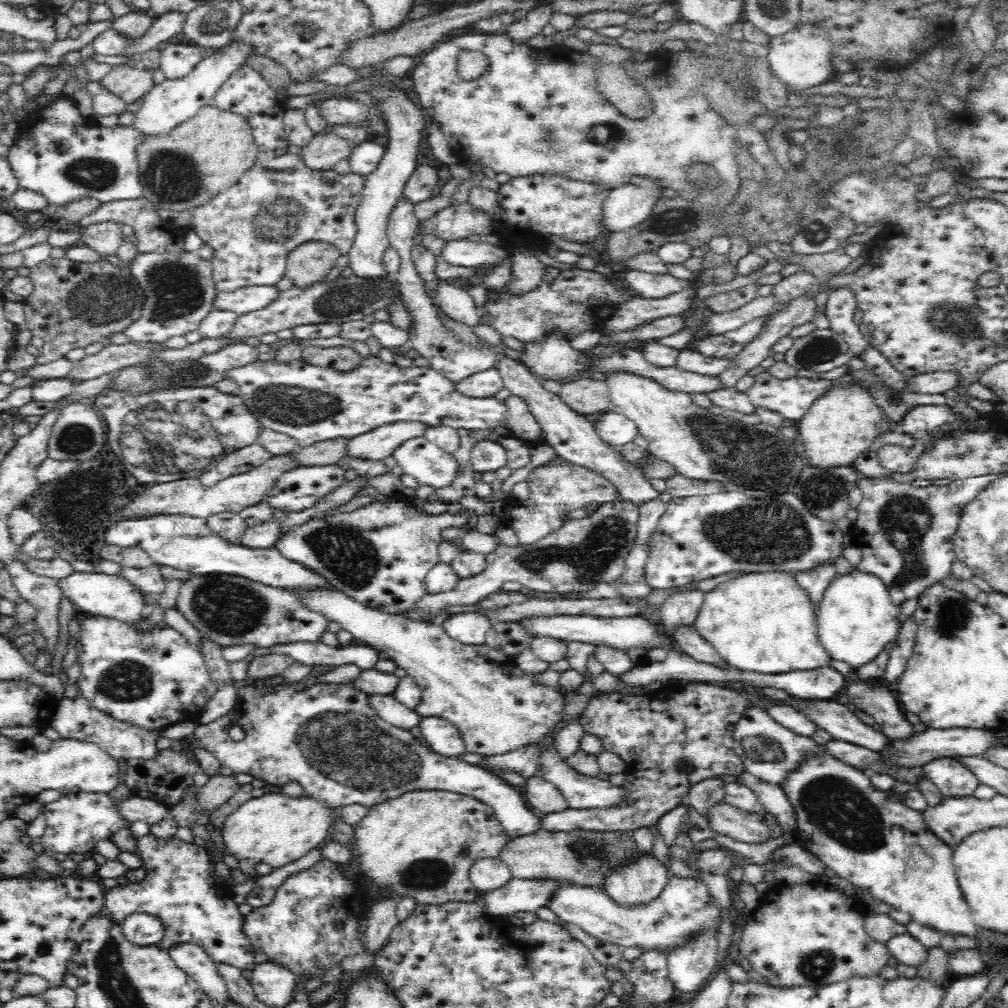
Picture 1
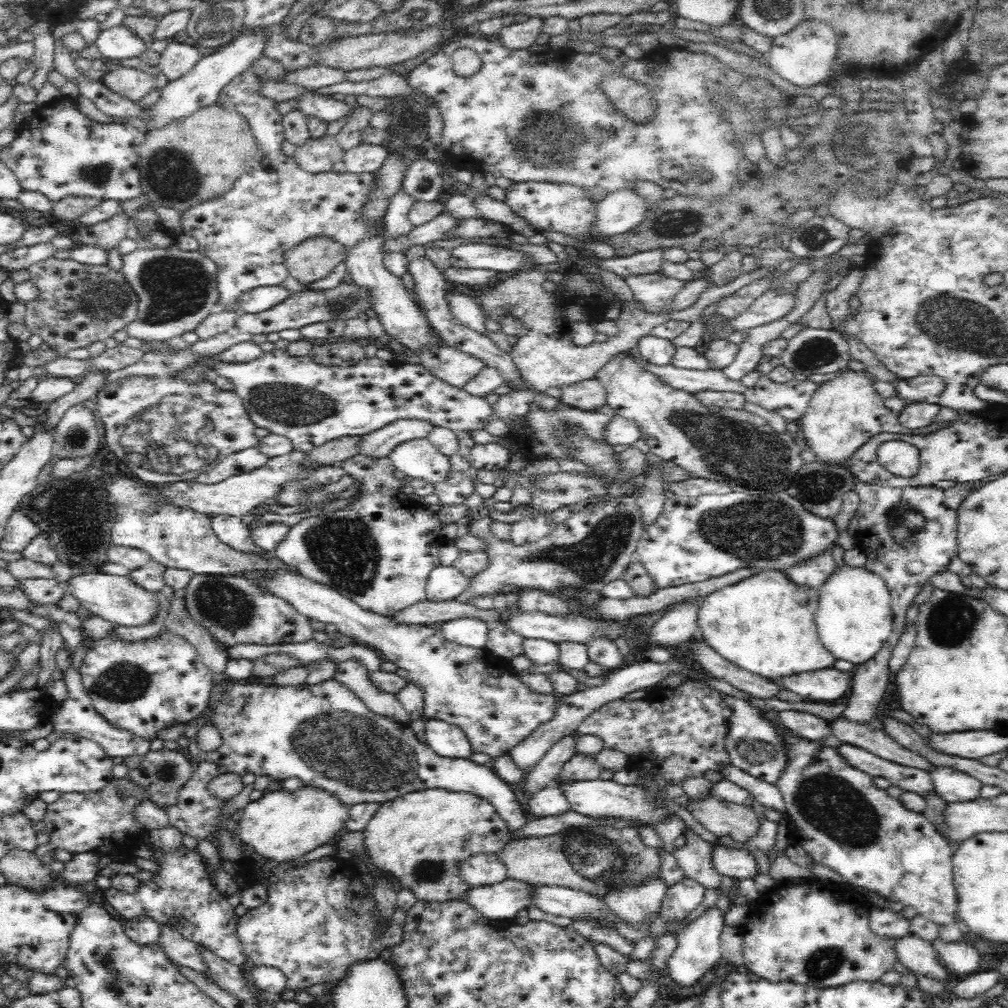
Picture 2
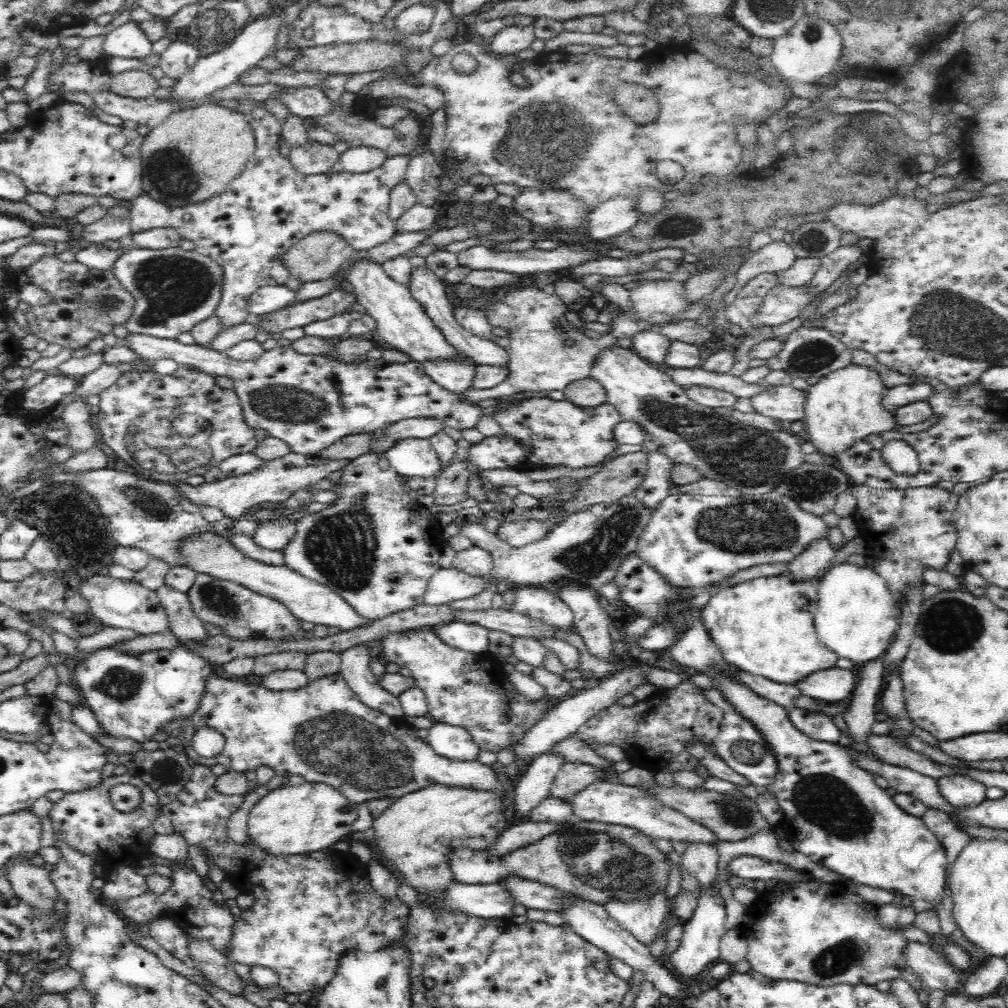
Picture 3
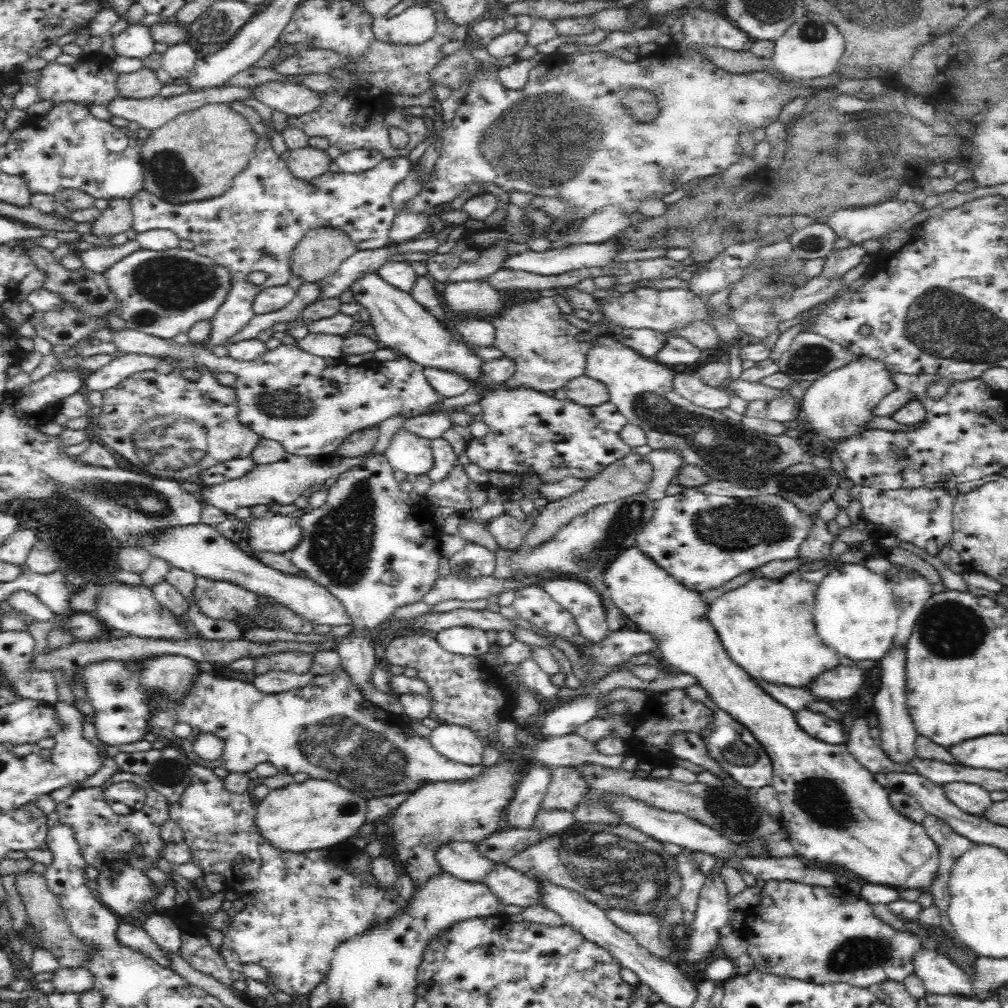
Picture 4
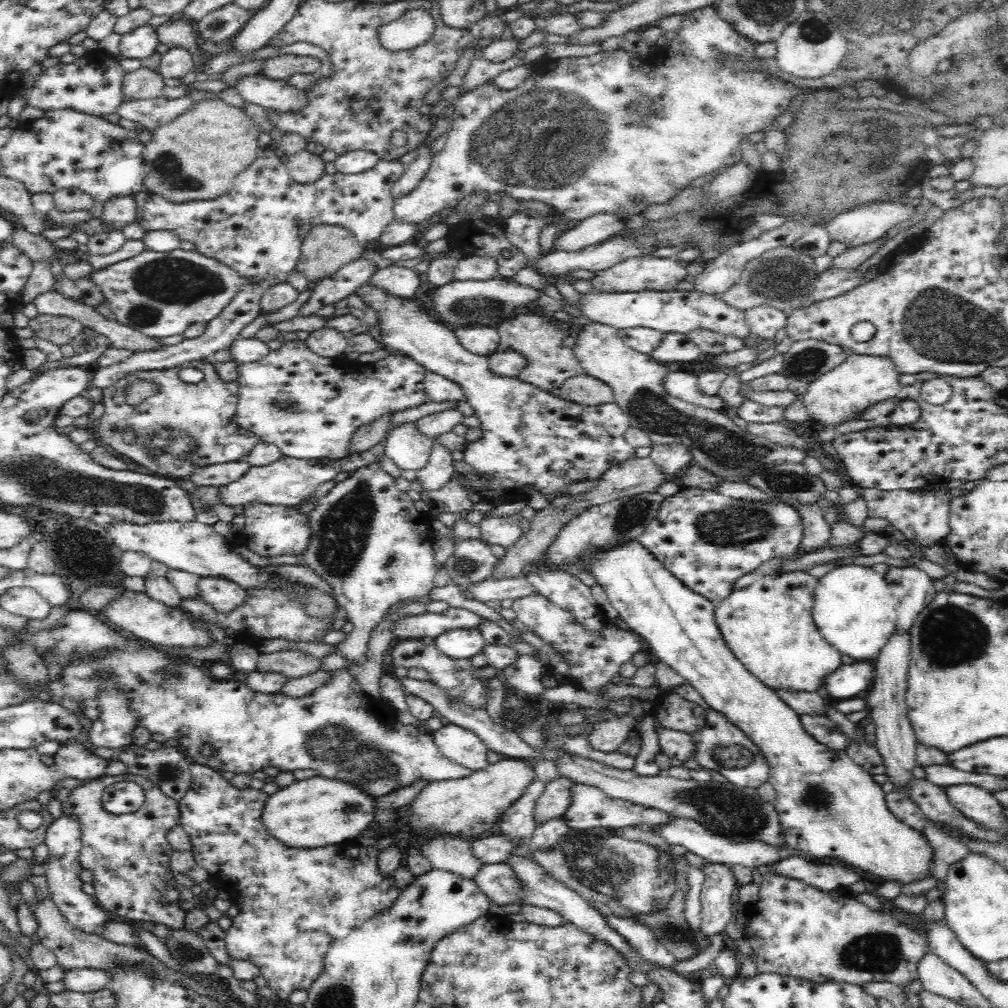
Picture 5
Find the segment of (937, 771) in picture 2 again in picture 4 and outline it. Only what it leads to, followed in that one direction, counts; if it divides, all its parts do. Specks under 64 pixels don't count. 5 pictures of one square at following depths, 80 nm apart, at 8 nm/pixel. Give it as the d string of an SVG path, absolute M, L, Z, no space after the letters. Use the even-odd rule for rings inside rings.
M951 782L943 789L950 802L976 817L983 817L983 812L993 803L990 793L977 784Z

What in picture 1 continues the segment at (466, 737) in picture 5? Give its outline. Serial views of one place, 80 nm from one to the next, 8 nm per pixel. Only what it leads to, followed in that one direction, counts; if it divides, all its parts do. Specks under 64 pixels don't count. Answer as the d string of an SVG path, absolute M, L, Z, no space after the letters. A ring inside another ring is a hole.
M423 717L418 725L428 742L428 747L435 754L456 758L468 752L462 733L452 722L444 718Z

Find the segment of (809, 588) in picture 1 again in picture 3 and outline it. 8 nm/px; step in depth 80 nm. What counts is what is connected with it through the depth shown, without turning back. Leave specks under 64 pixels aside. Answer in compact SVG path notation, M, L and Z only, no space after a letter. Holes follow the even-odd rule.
M827 537L812 540L794 560L787 563L787 570L794 580L808 580L818 576L818 572L824 572L832 564L835 549Z

